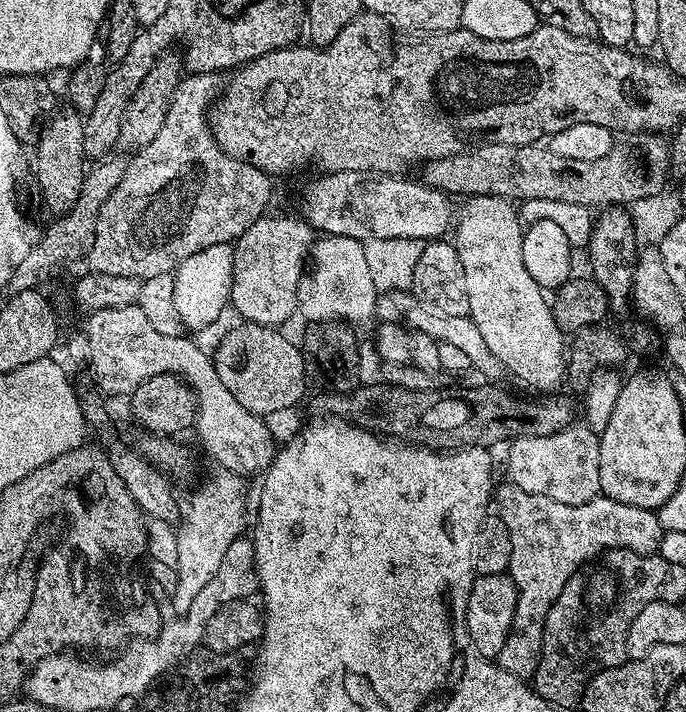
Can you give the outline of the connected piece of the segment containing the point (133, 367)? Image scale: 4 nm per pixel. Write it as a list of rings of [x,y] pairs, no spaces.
[[[127,304],[126,306],[122,306],[121,308],[106,308],[104,310],[98,310],[97,312],[91,313],[87,317],[88,320],[88,356],[92,359],[92,368],[96,371],[96,384],[95,387],[99,389],[101,393],[107,394],[109,392],[112,396],[124,396],[127,397],[131,392],[137,388],[138,386],[142,386],[142,382],[146,382],[150,378],[154,378],[158,374],[166,374],[167,372],[174,373],[175,376],[179,376],[183,378],[189,384],[189,387],[196,394],[196,418],[193,424],[194,433],[196,432],[200,444],[203,450],[218,464],[223,471],[232,472],[239,476],[247,476],[246,474],[252,474],[256,472],[256,474],[261,473],[264,469],[266,469],[269,464],[271,464],[273,457],[276,453],[276,445],[274,446],[274,440],[272,438],[272,434],[269,428],[266,426],[267,421],[263,417],[259,417],[254,412],[249,412],[246,410],[244,406],[232,394],[230,394],[230,390],[227,390],[226,386],[223,385],[222,380],[218,378],[218,372],[216,365],[214,363],[213,357],[211,355],[208,356],[203,352],[202,349],[199,348],[198,345],[195,344],[192,339],[187,335],[181,334],[178,336],[171,336],[170,334],[162,334],[158,330],[154,329],[154,326],[150,326],[150,321],[146,319],[146,314],[142,314],[142,310],[136,304]]]

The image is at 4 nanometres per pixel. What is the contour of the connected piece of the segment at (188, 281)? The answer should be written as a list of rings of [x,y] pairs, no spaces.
[[[232,244],[198,250],[179,264],[174,273],[174,310],[189,333],[208,328],[229,307],[232,299]]]

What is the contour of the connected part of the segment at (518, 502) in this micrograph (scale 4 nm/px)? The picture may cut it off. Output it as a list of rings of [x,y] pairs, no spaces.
[[[504,482],[501,488],[499,485],[495,489],[494,508],[500,511],[498,518],[510,534],[510,562],[506,575],[516,587],[514,622],[498,663],[510,674],[532,678],[542,654],[544,619],[562,594],[562,586],[581,566],[614,548],[628,548],[638,554],[655,553],[662,537],[660,518],[653,509],[630,506],[603,494],[590,502],[567,504],[554,502],[554,498],[542,494],[530,494],[530,490],[522,490],[522,486],[511,482]]]

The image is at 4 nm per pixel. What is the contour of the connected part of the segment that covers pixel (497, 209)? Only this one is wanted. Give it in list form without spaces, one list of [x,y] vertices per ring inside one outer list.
[[[470,196],[463,204],[464,209],[461,212],[459,209],[454,220],[454,243],[462,270],[466,270],[466,294],[470,294],[468,315],[474,326],[478,326],[486,346],[490,346],[490,354],[494,354],[501,369],[508,371],[509,368],[522,383],[544,392],[565,379],[566,336],[560,331],[558,322],[554,322],[545,289],[530,278],[530,270],[526,270],[526,262],[522,262],[525,229],[521,217],[509,201],[498,196]]]

